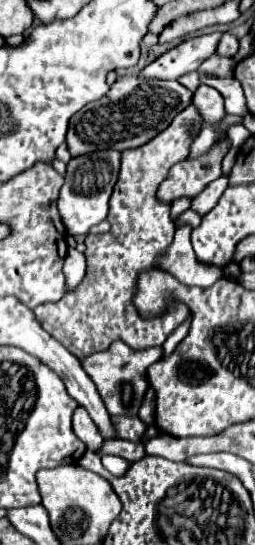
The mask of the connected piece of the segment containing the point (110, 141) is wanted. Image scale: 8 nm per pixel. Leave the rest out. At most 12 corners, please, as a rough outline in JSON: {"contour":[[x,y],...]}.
{"contour":[[119,77],[69,121],[71,157],[127,151],[191,103],[207,125],[223,97],[179,81]]}

